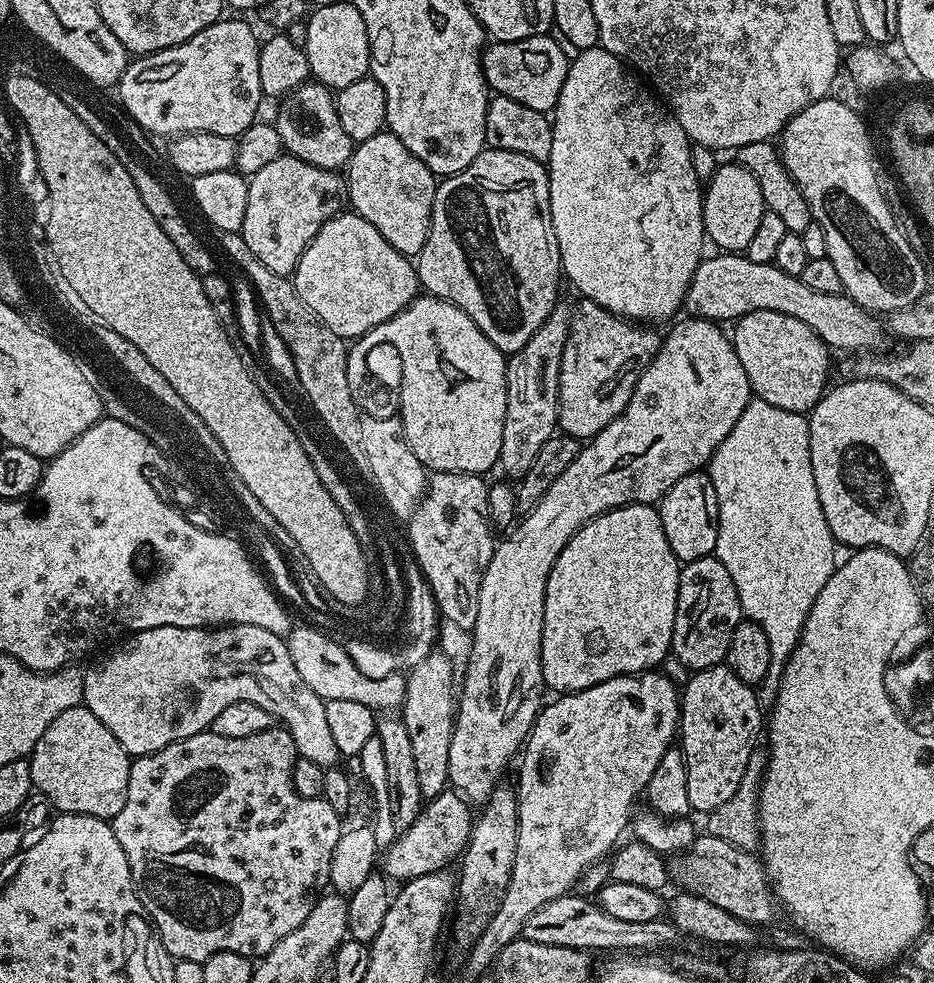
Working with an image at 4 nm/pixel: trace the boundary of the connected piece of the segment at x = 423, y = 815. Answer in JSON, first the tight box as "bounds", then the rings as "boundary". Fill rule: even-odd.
{"bounds":[383,790,474,882],"boundary":[[[445,790],[429,799],[413,824],[401,831],[393,844],[383,853],[383,875],[392,882],[407,882],[422,874],[447,869],[448,863],[452,859],[455,861],[468,845],[468,836],[472,832],[474,820],[471,815],[468,817],[467,807],[469,808],[469,805],[464,797],[455,790]]]}

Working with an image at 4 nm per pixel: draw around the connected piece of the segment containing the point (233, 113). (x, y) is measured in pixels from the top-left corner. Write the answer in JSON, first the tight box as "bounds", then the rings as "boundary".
{"bounds":[118,18,264,138],"boundary":[[[221,18],[206,26],[194,38],[161,52],[150,52],[147,56],[129,59],[126,70],[118,85],[123,111],[132,115],[132,120],[140,128],[153,132],[156,136],[175,138],[185,132],[209,132],[219,136],[238,138],[244,131],[257,123],[256,111],[264,96],[262,82],[258,78],[258,58],[261,41],[256,40],[256,32],[247,24],[247,19]]]}

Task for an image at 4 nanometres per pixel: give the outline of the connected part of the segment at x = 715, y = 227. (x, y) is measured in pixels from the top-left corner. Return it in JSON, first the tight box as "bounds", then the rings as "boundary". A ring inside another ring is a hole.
{"bounds":[704,162,766,254],"boundary":[[[729,162],[717,167],[714,178],[706,182],[704,194],[704,235],[709,241],[717,244],[724,254],[740,254],[750,246],[750,238],[758,231],[758,222],[766,210],[758,178],[748,168]]]}

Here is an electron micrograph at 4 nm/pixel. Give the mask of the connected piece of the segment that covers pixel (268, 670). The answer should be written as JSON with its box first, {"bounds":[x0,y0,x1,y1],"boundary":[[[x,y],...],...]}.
{"bounds":[82,624,341,769],"boundary":[[[249,624],[210,628],[158,626],[133,632],[124,642],[101,664],[84,672],[82,704],[114,734],[114,738],[118,738],[118,742],[122,742],[129,757],[157,752],[182,738],[211,729],[214,718],[218,718],[218,713],[230,706],[230,702],[254,702],[287,728],[299,759],[314,762],[323,769],[337,767],[341,755],[338,746],[334,746],[334,738],[330,738],[330,726],[326,726],[324,701],[302,682],[302,674],[298,674],[294,658],[290,658],[285,637]]]}

